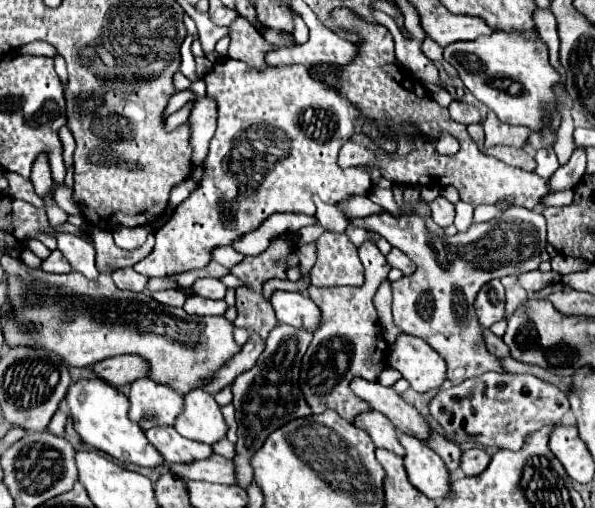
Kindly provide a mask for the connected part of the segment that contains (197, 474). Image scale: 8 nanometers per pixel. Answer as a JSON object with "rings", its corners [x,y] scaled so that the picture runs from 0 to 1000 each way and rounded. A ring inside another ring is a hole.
{"rings":[[[358,896],[345,907],[324,911],[324,915],[284,915],[284,919],[308,943],[371,951],[371,955],[398,955],[392,904],[378,904],[371,896]]]}

